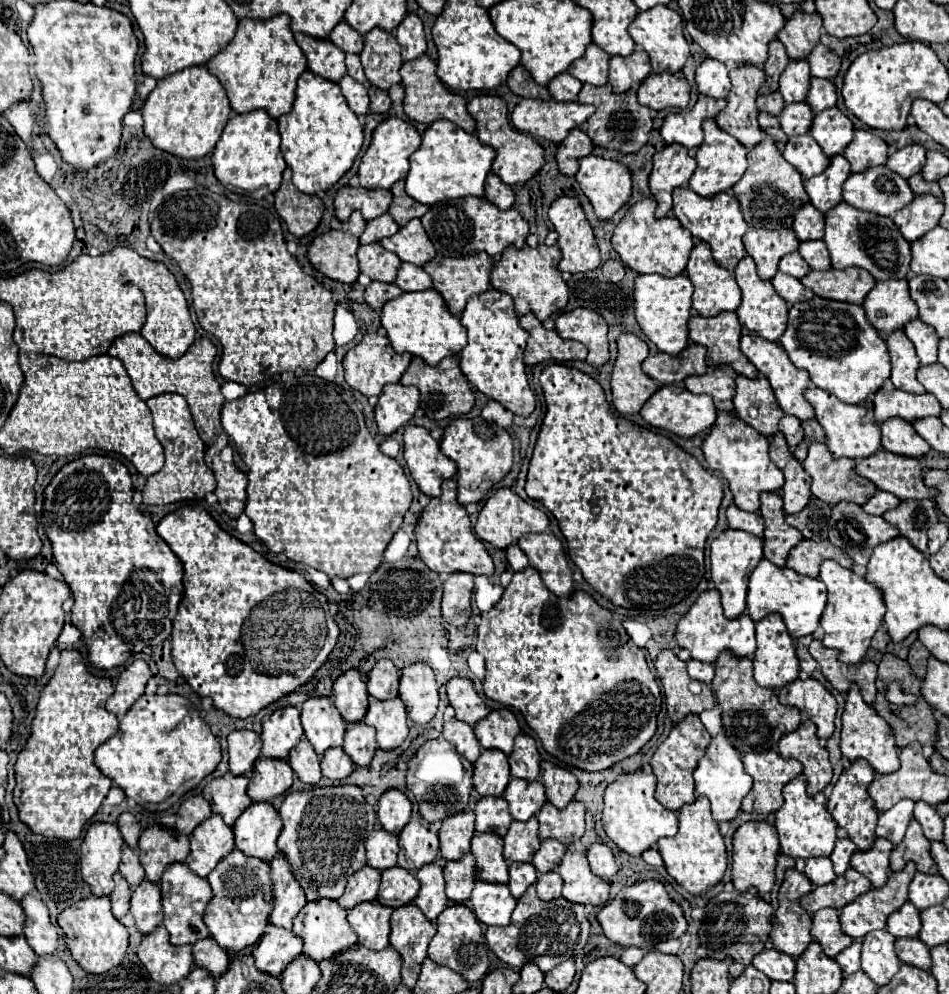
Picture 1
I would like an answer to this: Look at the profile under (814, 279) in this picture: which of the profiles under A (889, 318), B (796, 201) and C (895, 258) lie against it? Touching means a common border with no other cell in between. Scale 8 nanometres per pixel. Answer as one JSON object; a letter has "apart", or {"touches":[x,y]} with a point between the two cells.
{"A":{"touches":[869,292]},"B":"apart","C":{"touches":[857,267]}}

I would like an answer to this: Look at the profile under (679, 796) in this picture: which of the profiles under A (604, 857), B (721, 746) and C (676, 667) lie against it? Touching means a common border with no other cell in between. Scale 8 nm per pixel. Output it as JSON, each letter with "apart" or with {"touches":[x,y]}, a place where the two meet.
{"A":"apart","B":{"touches":[696,767]},"C":{"touches":[686,715]}}

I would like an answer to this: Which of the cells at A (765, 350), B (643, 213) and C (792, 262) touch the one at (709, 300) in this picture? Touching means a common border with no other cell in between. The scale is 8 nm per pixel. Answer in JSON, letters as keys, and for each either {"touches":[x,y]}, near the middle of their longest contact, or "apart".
{"A":"apart","B":{"touches":[689,256]},"C":"apart"}

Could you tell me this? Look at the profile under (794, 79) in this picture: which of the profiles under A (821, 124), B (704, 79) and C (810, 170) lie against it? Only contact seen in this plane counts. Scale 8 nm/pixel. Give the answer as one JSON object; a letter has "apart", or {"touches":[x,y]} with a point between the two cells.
{"A":"apart","B":"apart","C":"apart"}

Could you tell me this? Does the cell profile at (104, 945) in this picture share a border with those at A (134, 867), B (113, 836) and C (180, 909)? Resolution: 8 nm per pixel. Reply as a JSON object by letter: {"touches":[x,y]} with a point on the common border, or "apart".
{"A":"apart","B":{"touches":[100,895]},"C":"apart"}

